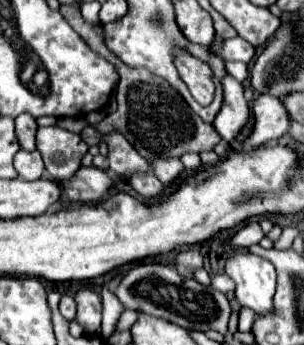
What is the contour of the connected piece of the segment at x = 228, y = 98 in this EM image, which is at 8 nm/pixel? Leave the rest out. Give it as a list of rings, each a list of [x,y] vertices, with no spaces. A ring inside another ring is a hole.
[[[225,76],[223,78],[223,106],[213,122],[217,134],[225,142],[231,142],[247,126],[249,118],[251,118],[251,112],[243,96],[243,84],[239,84],[231,76]]]

